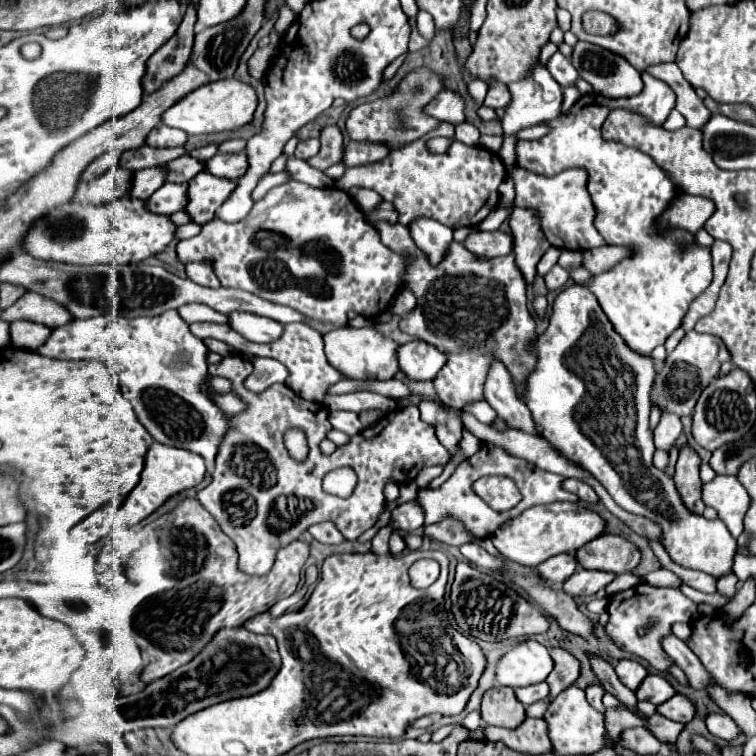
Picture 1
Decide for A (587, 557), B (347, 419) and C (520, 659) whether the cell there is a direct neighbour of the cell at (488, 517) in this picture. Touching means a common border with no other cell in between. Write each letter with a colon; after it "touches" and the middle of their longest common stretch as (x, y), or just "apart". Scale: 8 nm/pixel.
A: apart
B: apart
C: apart

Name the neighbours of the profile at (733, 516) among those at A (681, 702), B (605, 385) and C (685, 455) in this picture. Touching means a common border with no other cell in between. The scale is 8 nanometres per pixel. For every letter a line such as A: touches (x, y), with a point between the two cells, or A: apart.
A: apart
B: touches (727, 527)
C: touches (700, 496)

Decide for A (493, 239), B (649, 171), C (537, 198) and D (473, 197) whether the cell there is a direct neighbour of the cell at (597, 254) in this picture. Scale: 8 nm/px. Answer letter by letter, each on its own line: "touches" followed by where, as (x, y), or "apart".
A: apart
B: touches (616, 262)
C: touches (593, 247)
D: apart

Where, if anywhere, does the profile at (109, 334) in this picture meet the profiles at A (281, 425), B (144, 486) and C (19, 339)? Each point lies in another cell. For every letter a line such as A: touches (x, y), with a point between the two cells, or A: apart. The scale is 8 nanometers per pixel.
A: touches (222, 440)
B: touches (183, 449)
C: touches (43, 340)

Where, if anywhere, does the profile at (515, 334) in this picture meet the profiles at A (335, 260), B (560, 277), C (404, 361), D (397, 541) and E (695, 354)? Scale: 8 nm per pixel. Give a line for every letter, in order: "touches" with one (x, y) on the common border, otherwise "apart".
A: touches (386, 245)
B: apart
C: touches (438, 349)
D: apart
E: apart

